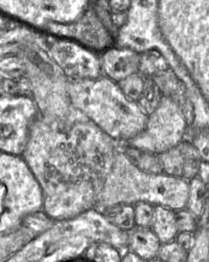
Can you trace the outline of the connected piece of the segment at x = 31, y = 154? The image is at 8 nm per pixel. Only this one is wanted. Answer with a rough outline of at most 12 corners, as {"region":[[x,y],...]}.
{"region":[[47,51],[17,56],[38,112],[22,158],[66,220],[186,208],[189,181],[141,171],[72,106]]}

